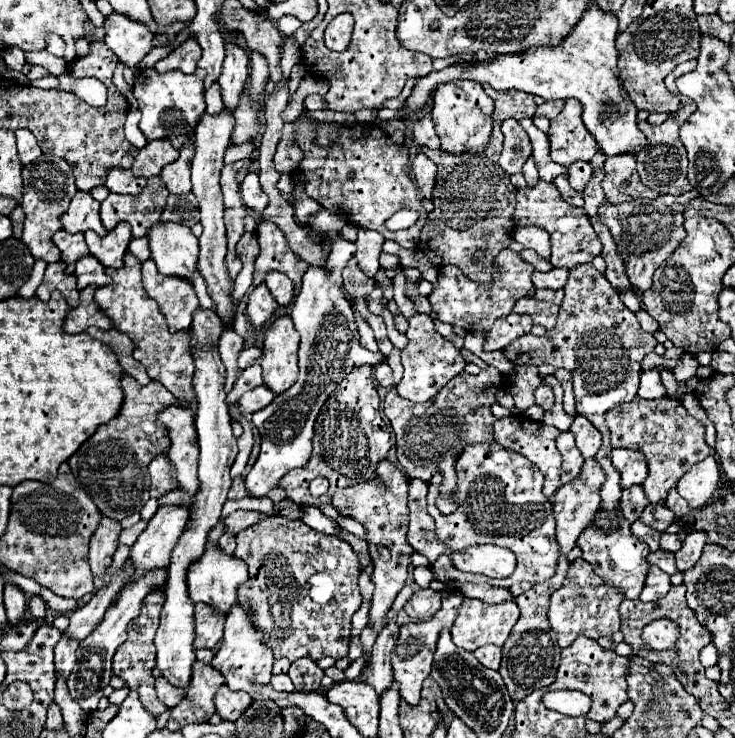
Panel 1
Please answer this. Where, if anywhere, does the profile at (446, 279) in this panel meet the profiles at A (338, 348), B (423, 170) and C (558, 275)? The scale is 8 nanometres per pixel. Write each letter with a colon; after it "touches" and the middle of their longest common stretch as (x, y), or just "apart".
A: apart
B: apart
C: touches (531, 279)

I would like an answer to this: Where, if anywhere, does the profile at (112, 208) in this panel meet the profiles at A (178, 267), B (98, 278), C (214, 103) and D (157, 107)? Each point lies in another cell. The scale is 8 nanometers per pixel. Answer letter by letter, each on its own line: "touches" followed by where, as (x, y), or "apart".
A: touches (150, 226)
B: apart
C: apart
D: apart

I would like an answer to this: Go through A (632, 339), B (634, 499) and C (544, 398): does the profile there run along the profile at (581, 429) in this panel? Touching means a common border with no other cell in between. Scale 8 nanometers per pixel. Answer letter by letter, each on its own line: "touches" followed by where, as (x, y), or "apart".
A: touches (595, 428)
B: apart
C: apart

